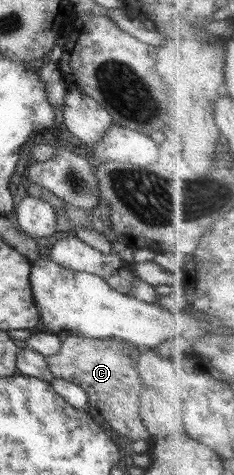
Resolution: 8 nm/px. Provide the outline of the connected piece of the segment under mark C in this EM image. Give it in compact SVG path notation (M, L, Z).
M67 334L62 337L61 349L51 355L47 360L49 370L55 378L64 379L82 387L87 392L87 412L99 425L105 423L105 427L112 429L114 435L118 434L128 442L136 439L151 439L150 432L145 423L139 417L139 389L145 382L137 364L136 355L127 355L129 351L137 351L135 347L129 347L129 343L119 338L91 339L84 336Z

